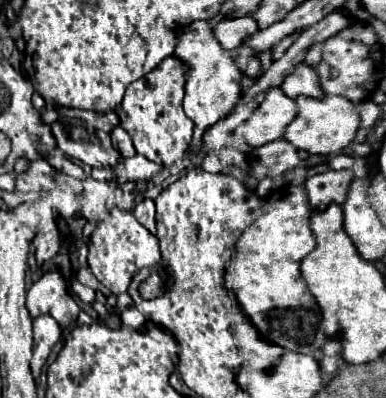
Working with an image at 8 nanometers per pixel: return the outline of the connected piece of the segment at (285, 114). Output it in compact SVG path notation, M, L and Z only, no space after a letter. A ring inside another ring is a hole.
M269 89L256 109L249 111L246 104L239 111L247 116L236 127L244 131L245 143L249 147L261 147L263 143L281 137L283 127L287 127L295 115L295 101L283 95L279 89Z

